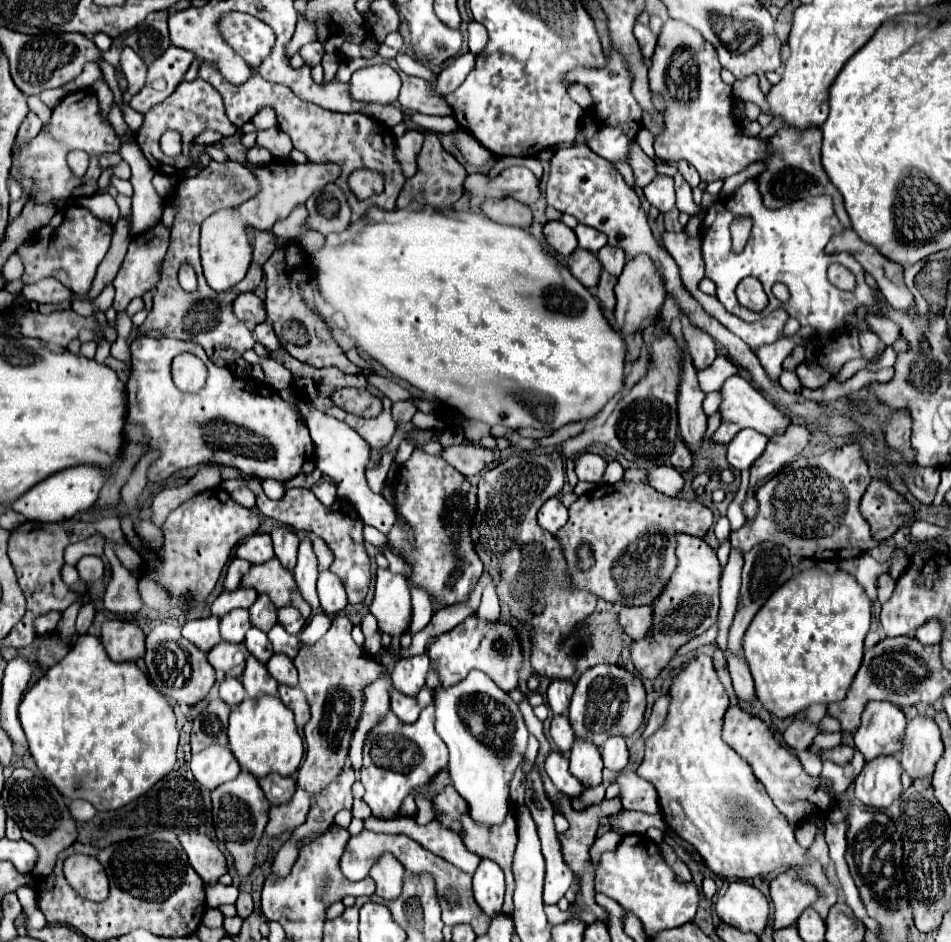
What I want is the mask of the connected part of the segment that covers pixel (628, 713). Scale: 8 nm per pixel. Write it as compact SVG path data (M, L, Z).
M599 664L577 680L575 692L569 704L569 722L577 738L585 738L601 746L609 736L629 736L633 734L645 714L645 688L639 678L629 674L625 668Z

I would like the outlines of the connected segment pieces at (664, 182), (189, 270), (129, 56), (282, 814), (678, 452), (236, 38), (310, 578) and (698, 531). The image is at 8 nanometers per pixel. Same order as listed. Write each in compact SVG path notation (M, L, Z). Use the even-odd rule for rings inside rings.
M657 176L649 186L645 186L645 198L661 214L667 214L675 206L675 190L671 176Z
M183 262L183 266L179 268L178 281L185 292L195 292L197 290L197 276L189 262Z
M123 48L123 52L121 52L121 68L123 68L125 78L129 82L129 90L123 94L123 102L129 102L129 98L135 96L145 86L147 66L143 64L143 60L131 48Z
M297 788L293 800L289 800L287 804L273 806L269 810L269 824L265 832L271 836L279 836L285 830L295 830L299 824L305 822L305 816L309 812L309 802L311 796L303 788Z
M681 438L675 442L675 450L671 454L671 464L675 468L679 468L679 470L691 468L691 454L687 452L687 446L685 446L685 442Z
M231 12L223 18L219 28L223 38L251 66L257 66L271 52L275 44L273 30L265 22L259 22L257 18L251 18L249 14Z
M303 538L299 544L299 560L297 560L293 574L295 574L295 582L297 582L297 588L301 590L303 598L311 604L313 610L317 610L319 596L317 596L315 584L317 584L319 570L317 570L317 556L313 552L313 542L309 538Z
M625 470L623 480L617 484L605 484L601 488L595 488L589 494L583 494L577 502L569 506L569 520L559 530L559 542L563 544L565 558L569 562L569 574L573 582L583 588L591 590L599 598L613 602L613 604L625 604L625 606L639 606L639 604L651 604L659 590L663 590L669 574L675 570L675 534L691 534L691 536L705 536L707 530L713 524L713 512L699 504L699 502L687 502L671 496L663 496L657 490L653 490L647 480L645 470ZM581 544L587 544L593 550L595 564L589 570L579 570L579 548Z

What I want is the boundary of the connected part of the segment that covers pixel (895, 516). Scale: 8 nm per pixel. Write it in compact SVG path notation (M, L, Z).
M873 480L869 484L859 510L869 522L875 542L891 538L899 528L911 522L911 506L883 480Z

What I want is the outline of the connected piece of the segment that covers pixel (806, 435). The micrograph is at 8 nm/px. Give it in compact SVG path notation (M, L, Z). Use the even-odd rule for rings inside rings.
M791 424L783 434L777 434L769 438L769 444L765 452L759 456L759 460L751 466L751 484L747 492L747 500L743 504L743 512L749 518L757 514L757 502L753 498L755 484L765 478L767 474L773 474L781 470L785 464L791 464L795 456L803 452L803 448L809 444L811 438L811 426L801 426L801 424Z

